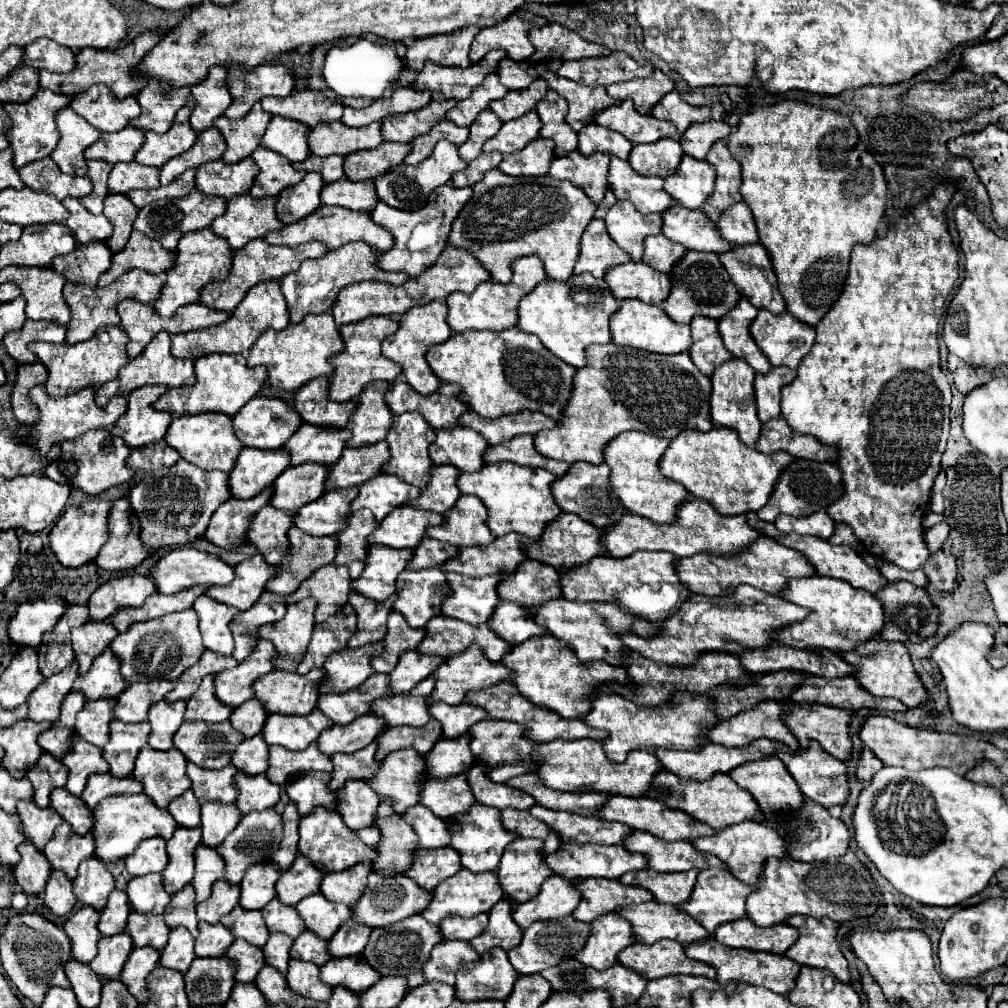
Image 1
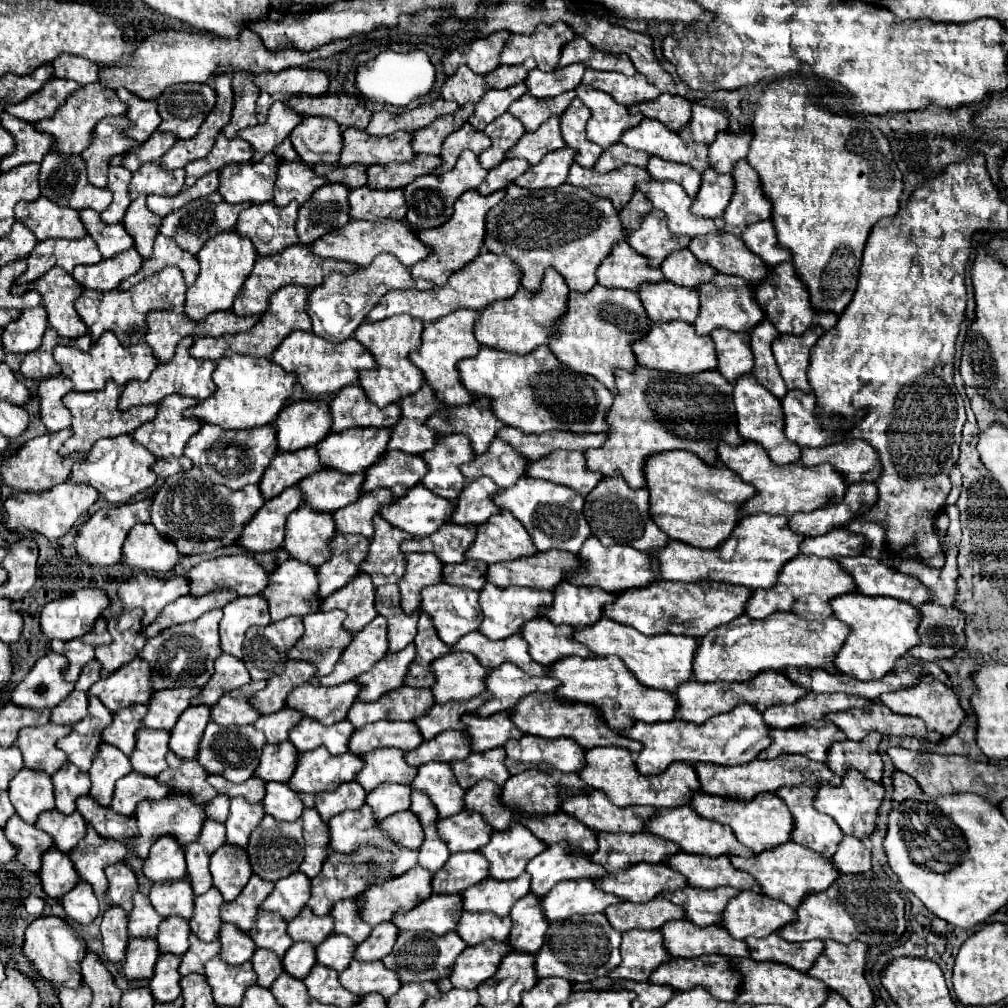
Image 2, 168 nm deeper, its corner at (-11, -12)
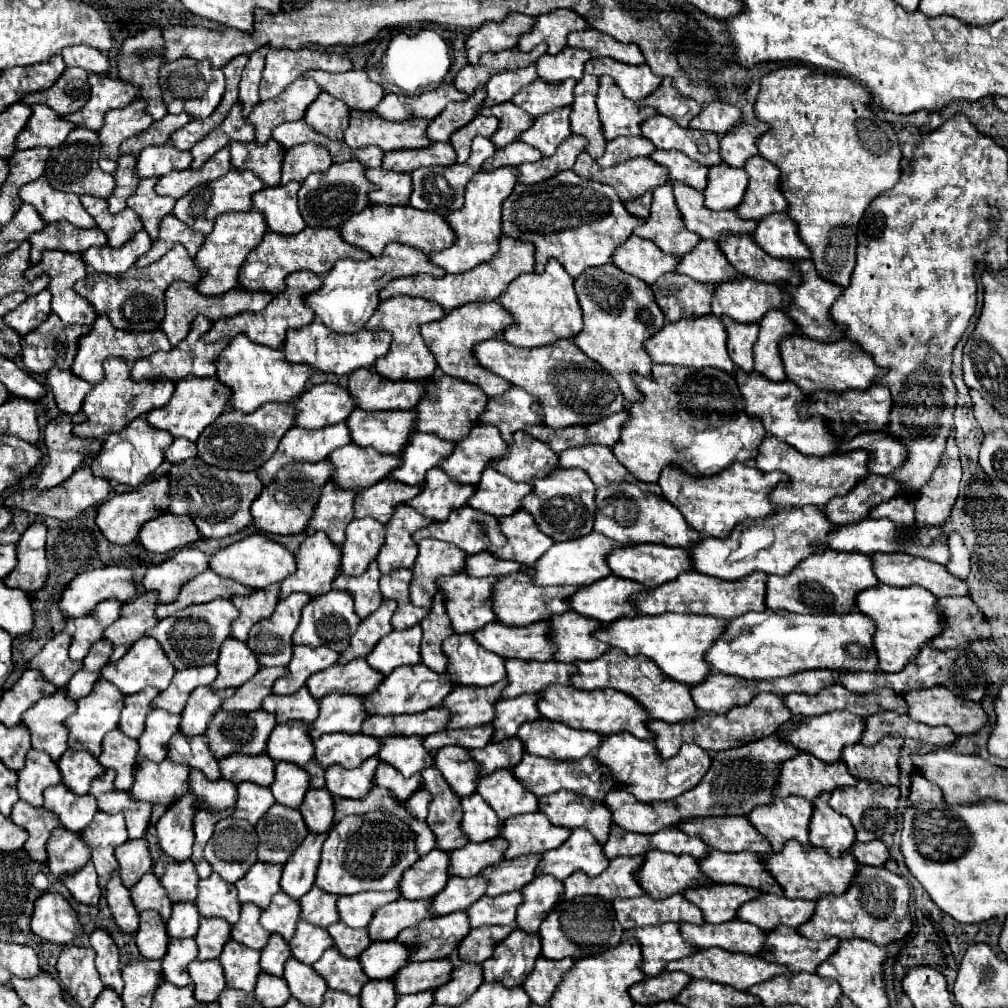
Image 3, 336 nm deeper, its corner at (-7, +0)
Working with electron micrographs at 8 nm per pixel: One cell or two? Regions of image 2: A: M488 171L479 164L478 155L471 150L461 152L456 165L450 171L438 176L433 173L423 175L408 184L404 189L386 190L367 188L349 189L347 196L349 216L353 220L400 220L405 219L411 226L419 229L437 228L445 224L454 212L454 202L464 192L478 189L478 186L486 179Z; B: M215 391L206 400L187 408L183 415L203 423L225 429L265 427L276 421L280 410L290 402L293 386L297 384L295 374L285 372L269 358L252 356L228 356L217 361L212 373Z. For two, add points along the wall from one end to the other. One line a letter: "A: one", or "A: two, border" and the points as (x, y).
A: two, border (403, 189), (402, 194), (406, 205), (405, 218)
B: one

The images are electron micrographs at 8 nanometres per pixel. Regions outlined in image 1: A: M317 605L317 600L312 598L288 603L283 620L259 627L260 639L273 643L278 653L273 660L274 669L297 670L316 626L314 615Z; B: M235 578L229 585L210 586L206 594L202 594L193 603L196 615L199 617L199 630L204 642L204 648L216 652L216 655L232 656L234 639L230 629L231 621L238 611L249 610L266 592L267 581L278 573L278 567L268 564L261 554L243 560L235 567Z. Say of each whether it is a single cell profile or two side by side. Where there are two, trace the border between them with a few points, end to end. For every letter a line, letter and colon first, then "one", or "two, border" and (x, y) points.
A: one
B: two, border (205, 594), (222, 603), (231, 605), (237, 611)

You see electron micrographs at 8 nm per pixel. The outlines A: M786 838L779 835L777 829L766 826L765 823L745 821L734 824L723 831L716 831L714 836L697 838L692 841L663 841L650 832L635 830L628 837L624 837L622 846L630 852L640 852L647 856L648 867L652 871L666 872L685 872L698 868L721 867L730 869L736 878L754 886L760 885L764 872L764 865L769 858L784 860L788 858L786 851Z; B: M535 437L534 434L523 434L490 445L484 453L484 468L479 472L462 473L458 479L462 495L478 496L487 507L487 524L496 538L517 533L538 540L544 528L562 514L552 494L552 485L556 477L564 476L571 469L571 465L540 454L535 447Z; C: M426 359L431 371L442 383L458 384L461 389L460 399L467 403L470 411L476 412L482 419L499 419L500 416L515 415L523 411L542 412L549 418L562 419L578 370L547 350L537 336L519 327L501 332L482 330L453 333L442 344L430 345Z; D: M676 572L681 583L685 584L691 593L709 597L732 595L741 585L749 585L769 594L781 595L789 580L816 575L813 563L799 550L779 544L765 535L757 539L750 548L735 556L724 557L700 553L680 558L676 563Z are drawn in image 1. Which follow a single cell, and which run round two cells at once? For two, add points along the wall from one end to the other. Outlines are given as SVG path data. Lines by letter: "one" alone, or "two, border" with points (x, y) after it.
A: two, border (692, 841), (698, 849), (714, 854), (728, 868)
B: two, border (486, 465), (493, 462), (514, 462), (523, 466), (544, 467), (556, 476)
C: one
D: one

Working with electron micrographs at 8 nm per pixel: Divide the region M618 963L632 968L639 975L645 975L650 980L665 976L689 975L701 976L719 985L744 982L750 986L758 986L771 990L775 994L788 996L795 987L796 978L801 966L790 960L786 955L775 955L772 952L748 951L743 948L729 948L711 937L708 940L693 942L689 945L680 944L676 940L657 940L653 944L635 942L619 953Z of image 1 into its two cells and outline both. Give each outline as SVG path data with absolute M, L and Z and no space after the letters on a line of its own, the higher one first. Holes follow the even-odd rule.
M711 937L708 940L685 945L687 957L710 964L716 971L716 981L719 985L744 982L750 986L758 986L771 990L775 994L788 996L795 987L796 978L801 966L790 960L786 955L775 955L772 952L748 951L743 948L729 948Z
M657 940L653 944L635 942L619 953L618 963L632 968L650 980L665 976L701 976L716 981L716 971L710 964L687 957L685 945L676 940Z

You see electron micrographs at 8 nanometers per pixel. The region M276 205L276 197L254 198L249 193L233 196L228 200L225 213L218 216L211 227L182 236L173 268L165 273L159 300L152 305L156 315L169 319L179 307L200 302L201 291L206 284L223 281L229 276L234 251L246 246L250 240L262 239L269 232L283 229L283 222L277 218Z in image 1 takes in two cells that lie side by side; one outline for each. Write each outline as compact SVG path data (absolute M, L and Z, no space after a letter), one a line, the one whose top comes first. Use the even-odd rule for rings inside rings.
M251 194L233 196L225 213L212 222L210 230L221 236L234 251L250 240L264 238L269 232L284 228L277 218L276 197L254 198Z
M210 227L194 230L182 236L177 245L173 268L165 273L164 286L160 289L159 300L152 305L156 315L169 319L170 316L174 316L179 307L200 302L201 291L206 284L223 281L229 276L233 258L234 250L231 249L230 244L221 236L215 235Z

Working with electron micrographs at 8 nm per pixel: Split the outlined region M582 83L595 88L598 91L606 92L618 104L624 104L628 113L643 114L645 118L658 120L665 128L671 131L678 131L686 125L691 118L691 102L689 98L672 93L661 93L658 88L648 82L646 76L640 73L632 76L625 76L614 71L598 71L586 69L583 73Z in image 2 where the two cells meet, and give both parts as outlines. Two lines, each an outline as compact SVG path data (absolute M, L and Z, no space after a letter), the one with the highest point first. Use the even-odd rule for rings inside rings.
M586 69L583 73L582 83L606 92L618 104L631 105L656 100L660 90L648 82L646 76L640 73L625 76L614 71L598 71Z
M660 93L656 100L640 102L627 107L628 113L643 114L645 118L658 120L665 128L678 131L691 118L689 98L672 93Z

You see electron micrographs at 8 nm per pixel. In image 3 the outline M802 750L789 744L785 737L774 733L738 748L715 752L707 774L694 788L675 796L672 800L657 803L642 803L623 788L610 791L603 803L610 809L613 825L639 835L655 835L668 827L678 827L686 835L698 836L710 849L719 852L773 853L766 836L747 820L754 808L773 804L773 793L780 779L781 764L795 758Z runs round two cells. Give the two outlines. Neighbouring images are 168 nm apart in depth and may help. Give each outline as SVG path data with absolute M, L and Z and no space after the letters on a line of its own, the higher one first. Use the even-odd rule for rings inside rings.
M774 733L738 748L713 753L710 769L702 781L672 800L642 803L626 789L617 788L605 796L603 803L610 809L613 825L639 835L655 835L687 820L724 816L747 817L754 808L774 803L773 793L779 783L781 764L800 753L803 751L789 744L785 737Z
M724 816L687 820L677 827L686 835L698 836L710 849L719 852L751 851L761 855L773 853L766 836L758 832L747 817Z

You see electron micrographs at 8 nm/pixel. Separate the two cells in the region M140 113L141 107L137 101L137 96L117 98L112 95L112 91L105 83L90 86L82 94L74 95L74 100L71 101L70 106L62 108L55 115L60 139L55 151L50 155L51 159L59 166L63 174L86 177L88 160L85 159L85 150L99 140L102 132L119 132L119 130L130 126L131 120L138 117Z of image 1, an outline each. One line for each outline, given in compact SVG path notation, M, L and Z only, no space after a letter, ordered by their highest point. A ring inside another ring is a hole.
M105 83L90 86L82 94L74 95L70 107L89 124L107 133L130 126L131 120L141 113L137 96L117 98Z
M70 106L62 108L55 115L60 139L50 157L63 174L86 177L88 160L84 152L99 140L102 131L92 126Z

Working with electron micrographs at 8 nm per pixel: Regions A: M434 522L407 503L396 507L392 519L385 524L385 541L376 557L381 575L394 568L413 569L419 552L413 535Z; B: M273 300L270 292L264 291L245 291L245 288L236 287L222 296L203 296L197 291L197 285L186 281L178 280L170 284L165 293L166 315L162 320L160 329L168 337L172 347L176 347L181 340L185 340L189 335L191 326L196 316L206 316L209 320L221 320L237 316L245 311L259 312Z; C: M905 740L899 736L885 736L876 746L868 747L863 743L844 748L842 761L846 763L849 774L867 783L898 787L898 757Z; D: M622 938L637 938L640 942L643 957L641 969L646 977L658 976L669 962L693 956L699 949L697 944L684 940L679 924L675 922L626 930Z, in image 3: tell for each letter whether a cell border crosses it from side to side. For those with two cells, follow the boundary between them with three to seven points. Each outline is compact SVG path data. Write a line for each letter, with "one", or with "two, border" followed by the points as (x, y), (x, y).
A: one
B: one
C: one
D: one

